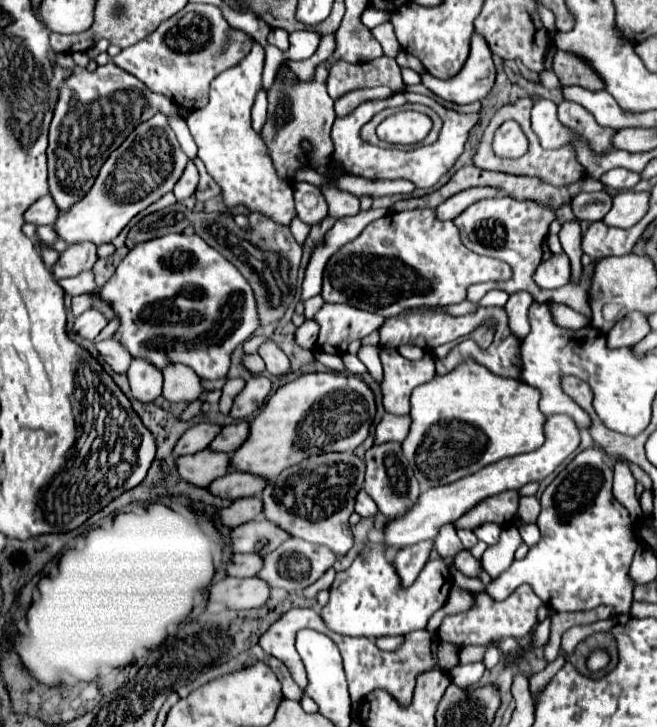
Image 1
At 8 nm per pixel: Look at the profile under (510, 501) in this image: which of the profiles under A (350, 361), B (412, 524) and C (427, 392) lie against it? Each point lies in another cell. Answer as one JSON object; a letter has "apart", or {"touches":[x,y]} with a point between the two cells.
{"A":"apart","B":{"touches":[484,500]},"C":"apart"}

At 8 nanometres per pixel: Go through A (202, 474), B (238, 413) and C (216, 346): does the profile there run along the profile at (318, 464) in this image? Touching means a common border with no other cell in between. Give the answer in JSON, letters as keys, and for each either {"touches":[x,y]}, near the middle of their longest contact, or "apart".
{"A":"apart","B":"apart","C":"apart"}

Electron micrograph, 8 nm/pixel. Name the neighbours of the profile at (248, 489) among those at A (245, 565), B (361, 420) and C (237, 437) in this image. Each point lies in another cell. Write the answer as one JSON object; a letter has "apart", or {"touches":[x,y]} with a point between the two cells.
{"A":"apart","B":{"touches":[251,473]},"C":"apart"}

